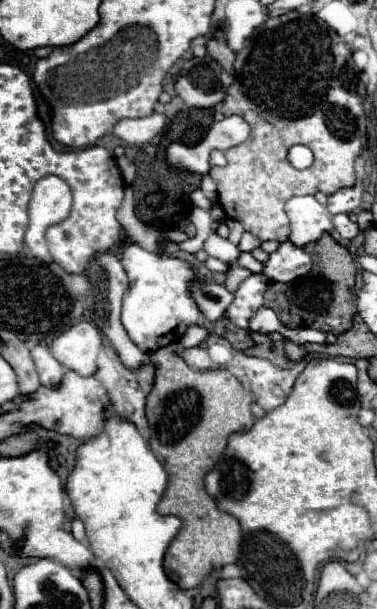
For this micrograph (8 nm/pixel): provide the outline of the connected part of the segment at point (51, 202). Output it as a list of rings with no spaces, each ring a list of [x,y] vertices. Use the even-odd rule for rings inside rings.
[[[49,175],[37,181],[31,201],[29,201],[29,229],[25,233],[25,243],[35,257],[41,261],[51,261],[49,249],[45,245],[45,229],[55,223],[61,223],[69,217],[71,211],[71,189],[61,177]]]

